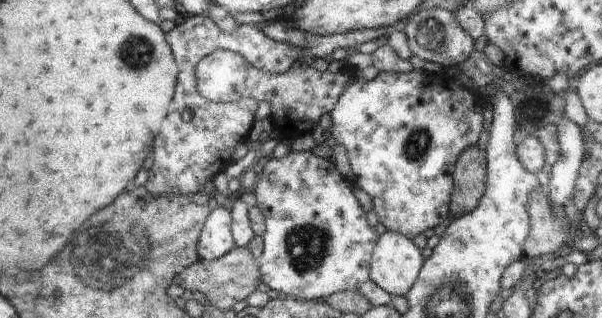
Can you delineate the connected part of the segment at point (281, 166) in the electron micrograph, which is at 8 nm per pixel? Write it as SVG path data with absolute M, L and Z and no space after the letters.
M289 150L282 158L271 157L265 160L263 163L263 169L261 169L261 174L257 175L256 186L254 189L254 196L256 197L256 206L265 215L266 220L266 231L263 238L263 251L260 256L260 265L262 266L262 280L267 287L271 290L277 291L277 293L283 294L285 296L291 296L292 298L300 298L301 300L316 300L316 299L327 299L329 296L333 295L335 292L346 292L348 289L358 289L361 283L369 281L370 277L370 261L371 253L374 253L373 247L375 245L375 231L369 227L367 219L365 219L365 210L361 207L359 200L349 183L345 181L345 177L337 171L337 167L327 161L327 159L321 159L317 155L313 155L311 150L307 151L293 151Z

